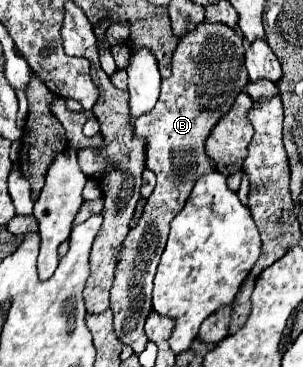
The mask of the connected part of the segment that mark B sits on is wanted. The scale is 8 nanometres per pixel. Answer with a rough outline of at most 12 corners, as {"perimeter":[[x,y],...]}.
{"perimeter":[[203,21],[135,119],[157,185],[117,253],[115,333],[149,341],[169,223],[215,169],[243,85],[243,37]]}

